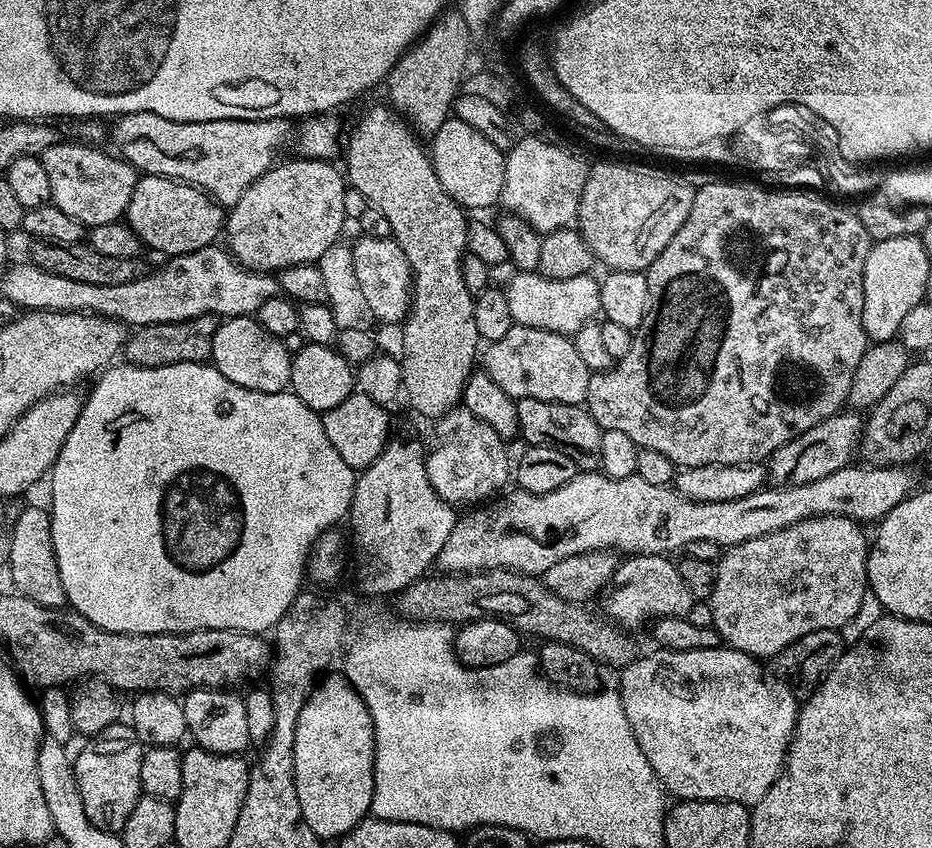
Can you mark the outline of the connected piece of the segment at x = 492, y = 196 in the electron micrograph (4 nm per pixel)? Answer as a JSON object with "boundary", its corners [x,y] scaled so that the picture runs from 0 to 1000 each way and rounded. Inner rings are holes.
{"boundary":[[[482,139],[461,165],[461,188],[470,205],[470,215],[492,238],[495,245],[524,245],[535,237],[541,218],[542,180],[526,167],[526,163],[517,163],[509,149],[500,149],[500,144]]]}

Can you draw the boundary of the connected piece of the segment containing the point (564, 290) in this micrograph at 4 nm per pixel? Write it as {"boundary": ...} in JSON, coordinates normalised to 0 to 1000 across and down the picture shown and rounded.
{"boundary":[[[555,320],[553,324],[554,327],[543,335],[547,370],[553,381],[573,384],[577,389],[617,394],[624,384],[641,376],[644,368],[644,330],[638,324],[598,330],[580,325],[578,320]]]}

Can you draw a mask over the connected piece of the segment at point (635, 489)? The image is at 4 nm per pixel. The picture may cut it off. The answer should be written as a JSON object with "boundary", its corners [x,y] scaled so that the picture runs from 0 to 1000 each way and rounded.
{"boundary":[[[911,550],[899,554],[895,559],[886,559],[886,564],[878,564],[878,568],[869,568],[868,571],[851,571],[849,573],[821,573],[814,580],[806,580],[800,587],[788,587],[783,592],[745,592],[740,587],[731,585],[725,579],[724,574],[718,573],[711,575],[710,573],[697,573],[697,568],[689,568],[689,564],[683,561],[673,561],[672,564],[655,564],[648,560],[644,554],[622,554],[616,564],[612,564],[612,568],[607,568],[607,573],[599,573],[599,578],[590,578],[590,583],[569,583],[568,580],[560,580],[557,578],[542,579],[535,587],[529,588],[527,592],[520,593],[518,597],[508,598],[505,601],[490,612],[487,625],[483,625],[483,634],[479,634],[479,644],[474,644],[472,650],[472,659],[470,662],[471,669],[477,676],[492,677],[496,675],[521,675],[526,670],[548,670],[552,675],[564,675],[568,677],[583,677],[586,672],[590,672],[590,667],[594,667],[594,663],[603,663],[603,658],[616,658],[616,653],[629,653],[630,651],[651,651],[660,649],[665,653],[686,653],[688,656],[711,656],[714,653],[722,653],[729,649],[737,647],[740,639],[766,639],[774,644],[784,644],[786,642],[795,642],[805,634],[818,634],[820,630],[826,630],[830,625],[839,625],[843,620],[852,620],[852,616],[861,616],[870,608],[910,608],[912,612],[920,616],[928,616],[927,613],[937,613],[943,616],[947,613],[951,606],[955,606],[955,601],[959,601],[959,597],[964,597],[968,591],[973,590],[975,585],[980,584],[981,574],[979,575],[979,561],[974,558],[975,553],[970,550],[927,550],[931,552],[918,552],[920,550]]]}

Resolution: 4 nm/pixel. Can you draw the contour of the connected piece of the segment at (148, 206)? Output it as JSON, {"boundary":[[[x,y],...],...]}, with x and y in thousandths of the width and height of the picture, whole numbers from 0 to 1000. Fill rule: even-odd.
{"boundary":[[[155,205],[147,211],[144,229],[139,229],[135,263],[148,276],[156,294],[177,297],[177,303],[183,304],[229,291],[241,272],[242,245],[206,217]]]}

